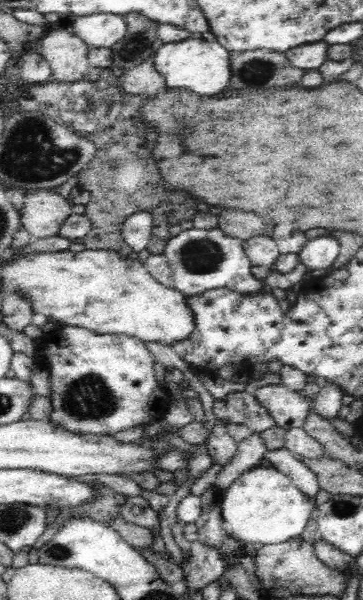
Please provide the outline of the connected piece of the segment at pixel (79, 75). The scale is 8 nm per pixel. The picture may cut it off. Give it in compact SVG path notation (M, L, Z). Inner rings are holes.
M48 27L40 39L41 55L51 66L52 80L74 83L86 79L90 66L88 46L68 28Z

